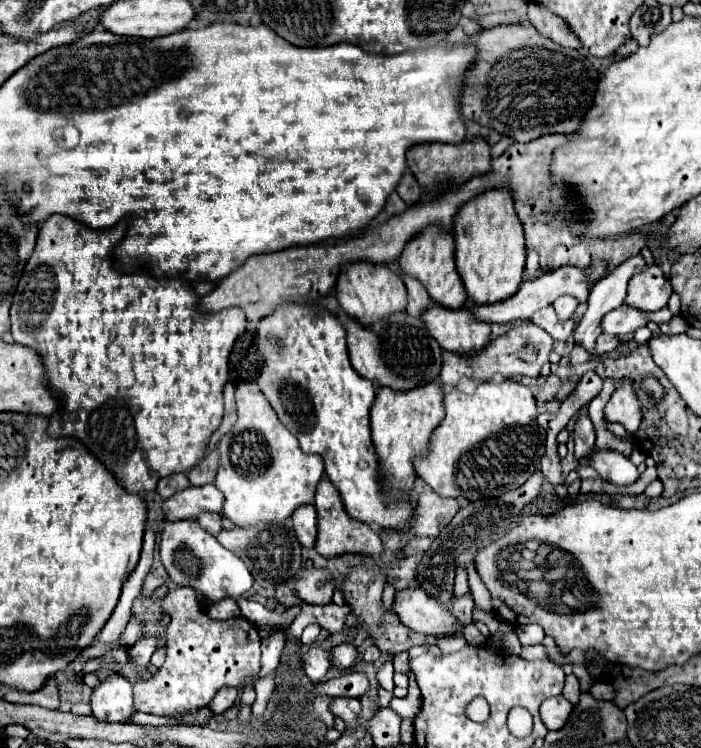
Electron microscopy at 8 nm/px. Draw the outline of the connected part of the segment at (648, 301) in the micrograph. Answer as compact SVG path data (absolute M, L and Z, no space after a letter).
M652 264L630 278L626 304L644 312L654 312L658 308L668 306L670 294L672 294L670 282L666 280L660 266Z

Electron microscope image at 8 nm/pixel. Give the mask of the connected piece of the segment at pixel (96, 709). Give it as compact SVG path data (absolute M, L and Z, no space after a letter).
M110 672L92 692L92 716L108 722L124 722L130 720L134 710L134 694L132 682L120 672Z

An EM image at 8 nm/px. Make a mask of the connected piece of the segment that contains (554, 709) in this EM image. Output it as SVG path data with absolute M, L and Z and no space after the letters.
M564 696L548 698L540 706L540 716L542 716L542 722L546 724L548 730L562 728L564 722L568 720L570 712L572 712L572 704Z

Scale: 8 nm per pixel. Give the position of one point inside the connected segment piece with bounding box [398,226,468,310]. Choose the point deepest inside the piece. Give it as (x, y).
(429, 258)

